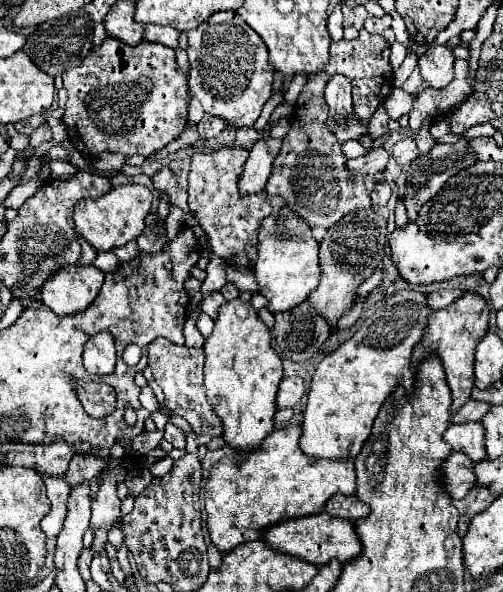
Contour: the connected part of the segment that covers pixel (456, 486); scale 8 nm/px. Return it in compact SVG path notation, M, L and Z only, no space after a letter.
M452 452L452 456L442 464L442 472L442 484L452 498L462 500L476 484L472 460L464 452Z

